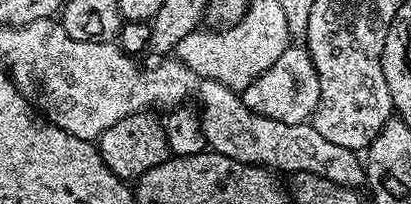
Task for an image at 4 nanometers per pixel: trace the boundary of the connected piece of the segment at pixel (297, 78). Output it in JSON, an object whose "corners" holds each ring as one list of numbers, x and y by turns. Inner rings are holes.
{"corners":[[290,46,284,51,282,58,278,58,278,62,270,66,270,70,254,78,242,93,244,105,250,110,254,110,260,116,274,118,287,124,305,123,316,111,319,97,320,87,314,62,304,46]]}

